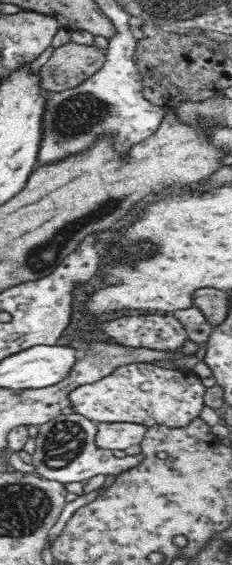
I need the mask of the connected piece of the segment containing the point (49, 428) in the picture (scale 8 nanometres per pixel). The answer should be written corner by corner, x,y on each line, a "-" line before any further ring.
60,414
57,418
39,426
35,437
35,451
32,454
32,464
36,467
38,476
48,482
65,484
88,480
97,474
119,475
125,470
134,468
142,462
142,455
126,455
118,458
111,450
102,450
95,443
98,426
80,414

